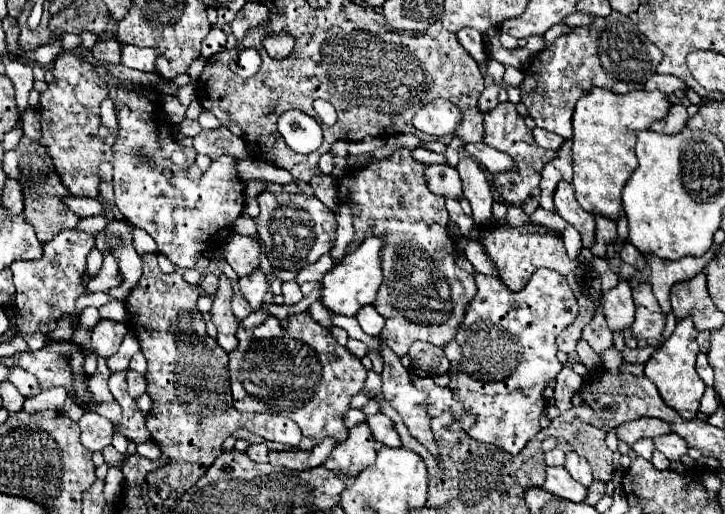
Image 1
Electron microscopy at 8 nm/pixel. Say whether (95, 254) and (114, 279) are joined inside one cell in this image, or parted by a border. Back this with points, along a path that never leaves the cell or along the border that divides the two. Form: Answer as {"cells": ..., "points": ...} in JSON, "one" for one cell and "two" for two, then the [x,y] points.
{"cells":"two","points":[[86,283],[101,269],[103,253]]}

